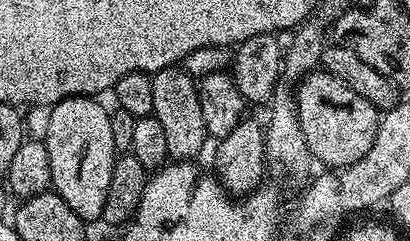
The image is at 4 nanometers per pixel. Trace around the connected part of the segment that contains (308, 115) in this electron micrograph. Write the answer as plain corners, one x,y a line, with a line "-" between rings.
323,70
308,73
297,83
294,95
298,110
298,122
302,126
302,136
306,138
309,157
315,163
317,160
318,163
324,164
320,166
325,169
339,170
358,162
358,158
362,158
366,154
366,150
370,150
370,146
374,146
381,113
373,104
366,102
366,98
362,98
362,94
350,90
350,86
346,86
346,82
334,78
334,74

